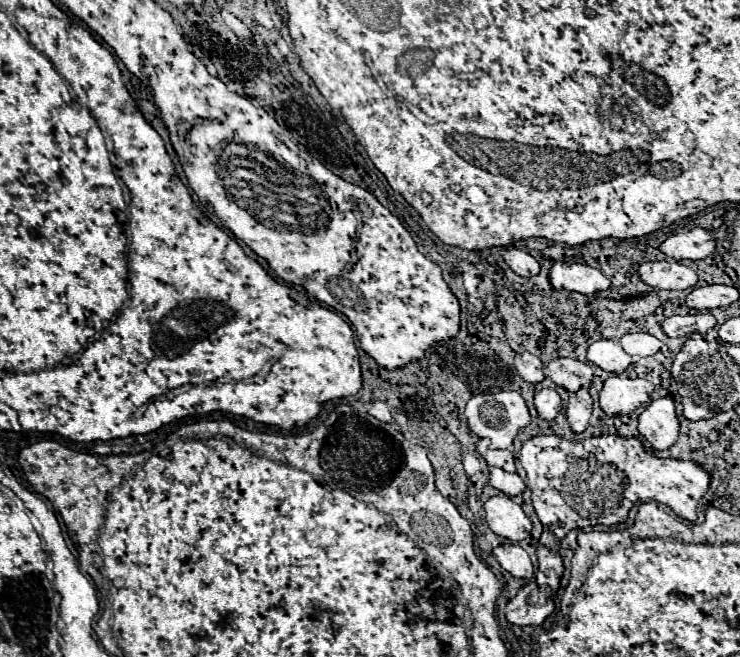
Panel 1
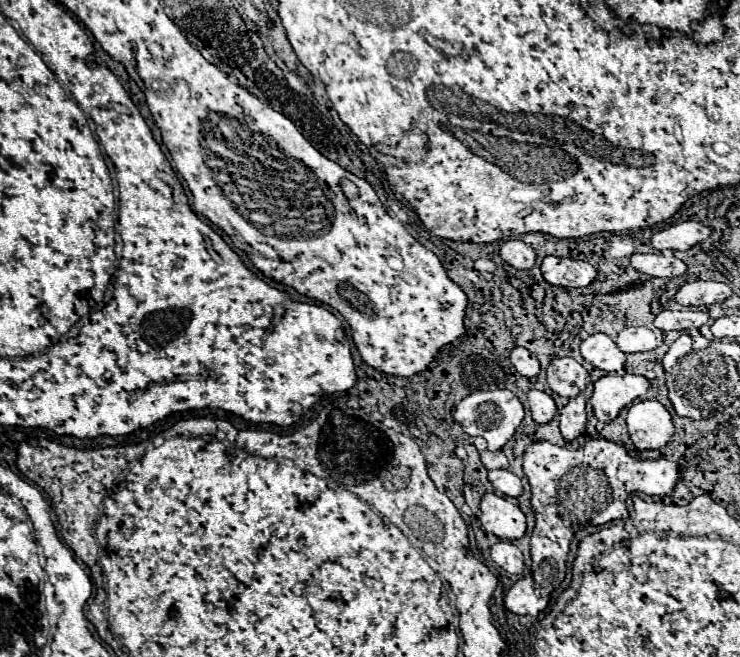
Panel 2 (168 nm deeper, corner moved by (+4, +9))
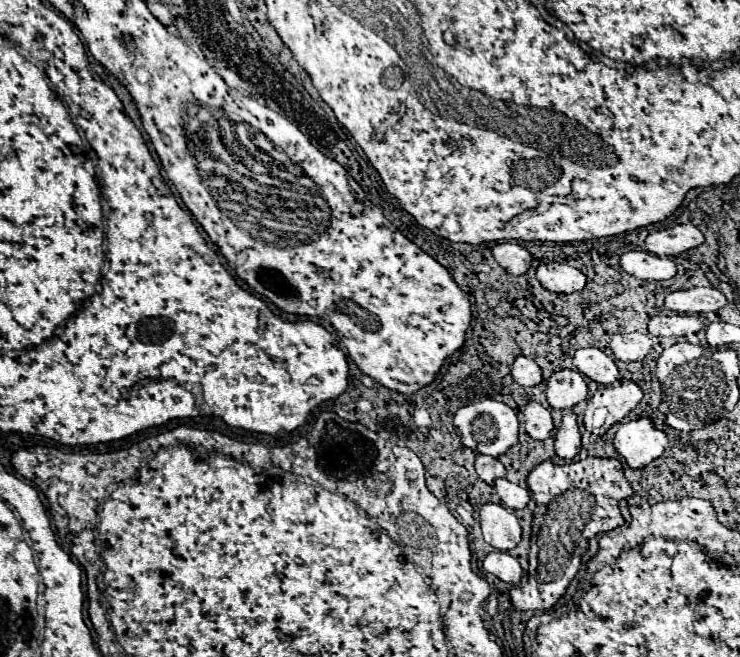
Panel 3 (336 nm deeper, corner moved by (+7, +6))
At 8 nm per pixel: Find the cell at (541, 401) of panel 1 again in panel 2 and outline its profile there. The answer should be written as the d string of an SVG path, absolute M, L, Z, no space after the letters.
M529 391L529 409L531 409L531 417L535 423L549 423L555 415L557 415L557 407L555 401L551 399L551 395L547 395L545 391Z

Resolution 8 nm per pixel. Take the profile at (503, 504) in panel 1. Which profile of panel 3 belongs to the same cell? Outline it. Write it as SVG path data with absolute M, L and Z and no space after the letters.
M484 504L480 508L480 526L484 540L496 550L512 550L518 546L522 528L512 510L502 504Z

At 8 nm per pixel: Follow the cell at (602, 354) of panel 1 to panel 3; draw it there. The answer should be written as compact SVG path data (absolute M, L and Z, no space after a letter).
M580 348L574 354L574 366L598 384L612 384L618 380L616 362L600 348Z

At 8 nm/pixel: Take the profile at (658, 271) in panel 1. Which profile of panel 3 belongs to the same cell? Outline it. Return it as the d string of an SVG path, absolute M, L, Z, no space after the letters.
M626 252L620 256L620 266L634 278L642 280L670 280L676 274L676 264L670 258L660 258L650 252Z

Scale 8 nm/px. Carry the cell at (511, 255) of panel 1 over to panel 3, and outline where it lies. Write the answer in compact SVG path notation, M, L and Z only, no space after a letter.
M502 242L492 248L496 262L510 274L526 274L532 264L532 254L518 242Z

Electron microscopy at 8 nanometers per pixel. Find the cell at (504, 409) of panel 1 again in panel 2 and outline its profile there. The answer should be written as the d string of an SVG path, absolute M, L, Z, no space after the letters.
M507 389L497 391L475 391L465 397L455 409L455 421L463 427L463 431L471 437L483 437L487 441L489 451L499 451L517 431L523 419L523 405L521 401Z

